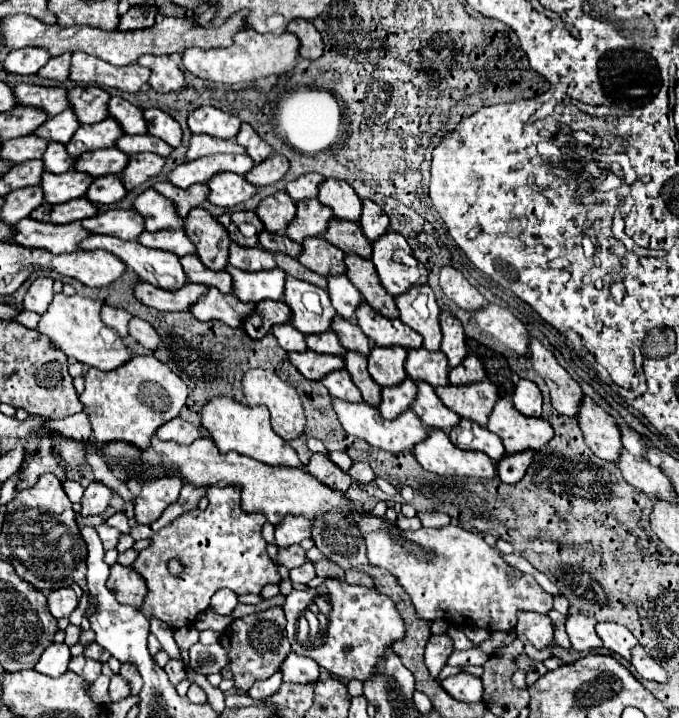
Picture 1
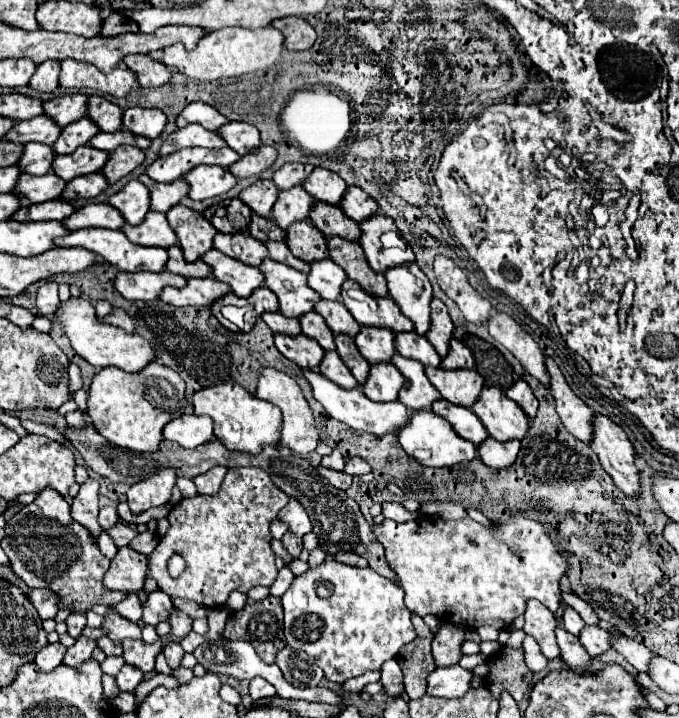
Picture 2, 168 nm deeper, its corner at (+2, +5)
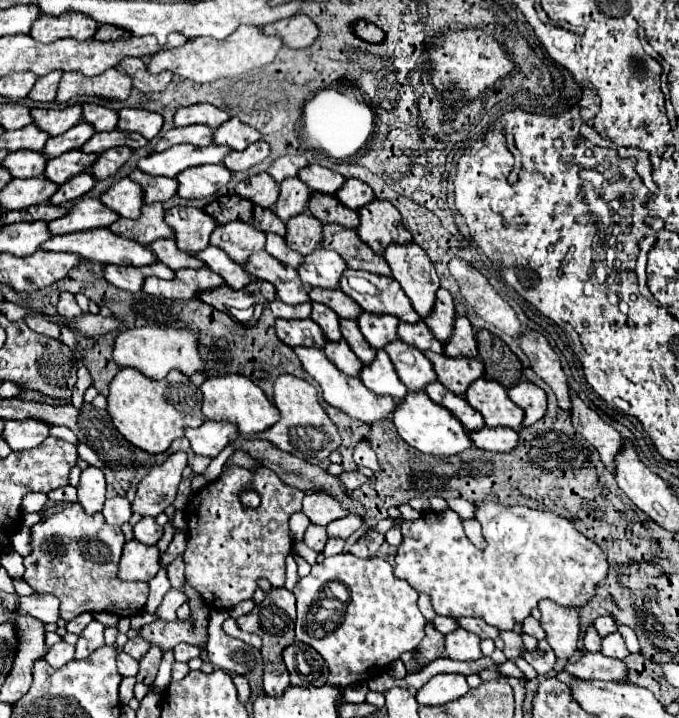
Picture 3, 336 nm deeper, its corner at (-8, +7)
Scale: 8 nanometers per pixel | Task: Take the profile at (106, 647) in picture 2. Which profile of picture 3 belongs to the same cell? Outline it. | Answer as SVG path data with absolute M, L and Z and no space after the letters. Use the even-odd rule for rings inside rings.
M136 635L136 637L128 639L128 641L126 641L126 645L124 645L124 651L126 651L128 655L132 655L134 659L142 657L148 649L150 649L150 645L148 645L140 635Z

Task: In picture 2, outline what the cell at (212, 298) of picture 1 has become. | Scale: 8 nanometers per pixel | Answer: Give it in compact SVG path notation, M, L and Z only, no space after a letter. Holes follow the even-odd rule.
M204 277L204 279L186 279L186 285L176 289L176 287L164 287L160 293L160 299L164 303L176 305L176 307L184 307L184 305L212 305L216 299L220 299L220 295L230 293L230 287L226 283L220 283L214 277Z

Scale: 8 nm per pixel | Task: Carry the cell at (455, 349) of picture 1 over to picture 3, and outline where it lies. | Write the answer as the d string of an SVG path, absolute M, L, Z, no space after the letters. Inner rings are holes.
M438 289L436 293L436 305L430 317L424 319L434 337L444 345L454 331L454 321L456 321L456 311L454 311L454 299L446 289Z

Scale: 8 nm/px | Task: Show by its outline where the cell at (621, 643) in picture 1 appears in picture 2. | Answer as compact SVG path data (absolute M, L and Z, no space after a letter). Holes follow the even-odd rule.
M612 637L612 647L624 655L624 659L634 665L640 673L650 673L650 661L656 657L654 651L650 651L648 647L644 647L642 643L636 643L628 637L620 637L614 639Z

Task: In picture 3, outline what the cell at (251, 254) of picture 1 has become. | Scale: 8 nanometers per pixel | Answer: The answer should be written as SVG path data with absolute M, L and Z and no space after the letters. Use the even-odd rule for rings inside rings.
M234 221L218 225L210 237L210 245L220 247L236 263L246 263L252 253L258 253L266 245L266 235L254 229L250 223Z

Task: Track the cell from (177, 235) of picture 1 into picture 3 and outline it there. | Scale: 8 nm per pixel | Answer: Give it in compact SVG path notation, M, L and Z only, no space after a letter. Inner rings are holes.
M162 203L144 205L142 215L138 219L120 219L110 225L110 231L114 231L116 235L134 239L142 245L150 245L158 239L170 239L174 235L174 229L166 225L164 213L166 209L162 207Z

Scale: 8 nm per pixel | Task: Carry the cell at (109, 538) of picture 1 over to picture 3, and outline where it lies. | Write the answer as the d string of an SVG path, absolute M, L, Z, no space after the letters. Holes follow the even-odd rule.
M144 517L140 523L134 525L134 539L146 545L156 545L156 541L162 537L162 527L156 525L154 517Z

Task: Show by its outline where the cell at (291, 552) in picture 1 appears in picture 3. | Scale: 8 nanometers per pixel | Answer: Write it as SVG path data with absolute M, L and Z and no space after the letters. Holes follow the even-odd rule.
M310 525L310 527L306 529L306 533L304 533L304 539L302 539L302 541L304 541L310 549L314 549L316 553L320 553L320 551L324 549L326 539L328 539L328 535L326 535L326 527Z

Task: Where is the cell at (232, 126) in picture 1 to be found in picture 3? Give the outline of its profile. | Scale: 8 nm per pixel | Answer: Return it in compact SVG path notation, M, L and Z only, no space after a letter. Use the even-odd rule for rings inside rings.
M198 103L198 105L188 105L188 107L178 109L174 115L174 125L186 127L186 125L202 123L212 129L218 129L222 123L226 123L226 119L230 119L230 115L226 111L222 111L214 105L208 105L208 103Z

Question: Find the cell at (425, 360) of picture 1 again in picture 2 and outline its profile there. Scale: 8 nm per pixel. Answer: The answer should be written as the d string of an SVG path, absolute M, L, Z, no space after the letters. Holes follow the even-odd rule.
M408 331L408 333L396 333L396 351L402 357L412 357L424 365L432 365L432 367L440 367L440 355L436 353L436 349L432 347L432 343L428 343L426 337L418 335L416 331Z

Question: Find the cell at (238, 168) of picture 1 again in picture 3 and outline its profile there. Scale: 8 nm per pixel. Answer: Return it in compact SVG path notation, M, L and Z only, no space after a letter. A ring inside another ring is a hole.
M174 145L164 153L142 157L138 161L138 169L142 169L148 175L176 177L180 171L188 167L198 167L206 163L222 163L230 151L232 149L226 149L226 145L208 145L208 147Z

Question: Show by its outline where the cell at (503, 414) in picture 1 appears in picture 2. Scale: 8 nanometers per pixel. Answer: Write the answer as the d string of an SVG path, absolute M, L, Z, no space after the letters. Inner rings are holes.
M484 387L470 409L496 441L522 439L528 431L528 417L524 411L520 411L520 407L516 407L516 403L512 403L496 387Z

